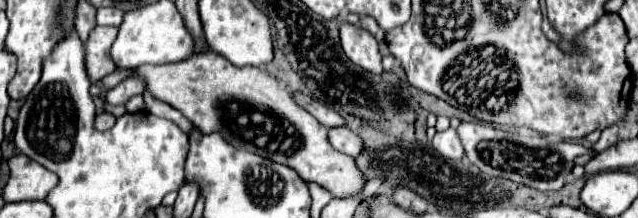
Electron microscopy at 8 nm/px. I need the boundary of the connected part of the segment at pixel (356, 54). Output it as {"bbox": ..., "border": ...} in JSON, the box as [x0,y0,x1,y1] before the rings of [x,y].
{"bbox":[340,22,382,74],"border":[[[344,22],[340,26],[340,42],[346,52],[346,56],[360,68],[372,72],[372,74],[382,74],[382,54],[376,38],[354,24]]]}

